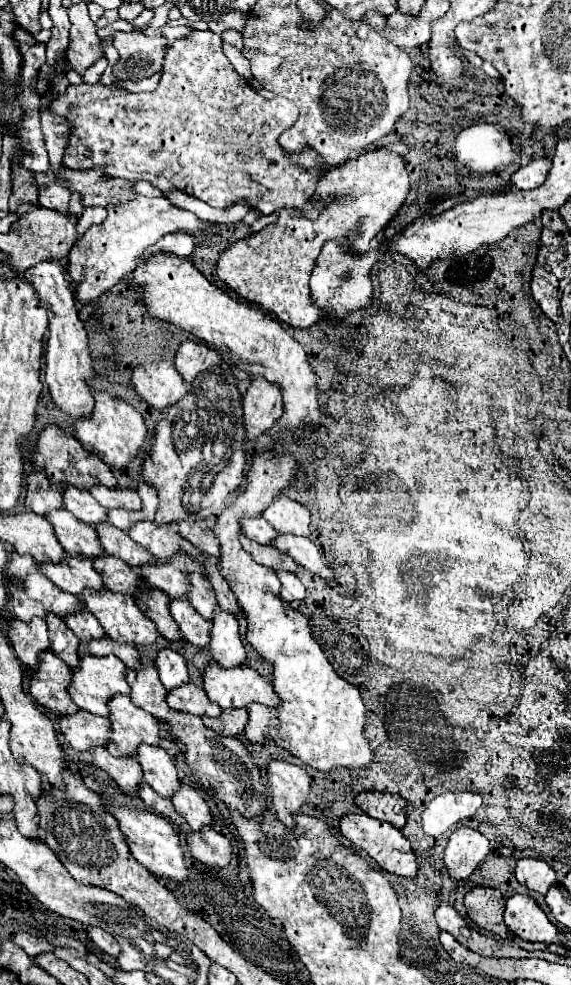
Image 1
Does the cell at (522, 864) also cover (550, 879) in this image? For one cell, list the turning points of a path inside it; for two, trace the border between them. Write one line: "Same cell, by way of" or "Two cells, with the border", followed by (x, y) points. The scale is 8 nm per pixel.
Same cell, by way of (538, 868)

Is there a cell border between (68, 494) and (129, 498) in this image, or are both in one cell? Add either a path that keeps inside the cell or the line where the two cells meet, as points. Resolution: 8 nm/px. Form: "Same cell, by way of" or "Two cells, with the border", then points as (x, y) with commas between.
Two cells, with the border (90, 490), (91, 495), (101, 505), (103, 505), (103, 507), (108, 508)

